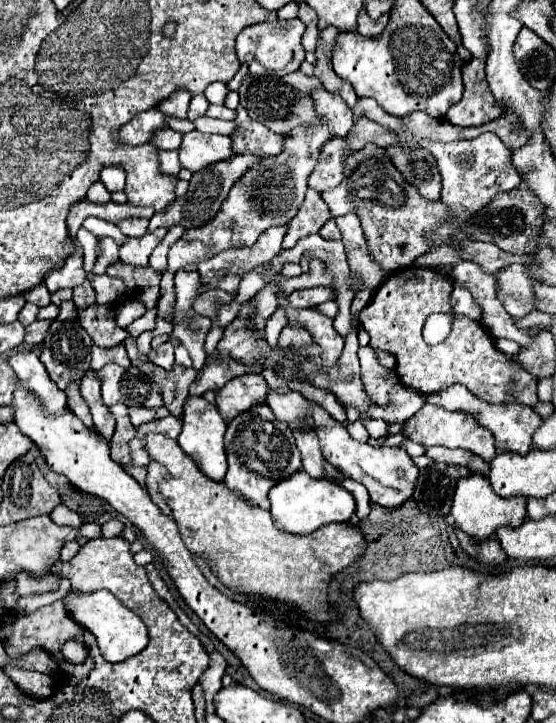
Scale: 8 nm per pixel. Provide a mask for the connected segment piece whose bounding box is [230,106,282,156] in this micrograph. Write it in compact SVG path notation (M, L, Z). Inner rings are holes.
M238 106L236 108L236 130L230 134L232 152L234 154L278 154L282 150L282 138L272 134L260 122L248 118L248 112Z

